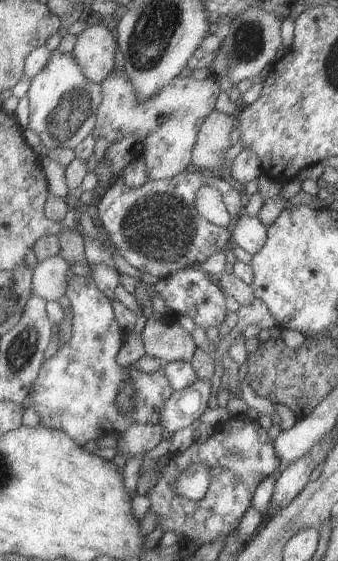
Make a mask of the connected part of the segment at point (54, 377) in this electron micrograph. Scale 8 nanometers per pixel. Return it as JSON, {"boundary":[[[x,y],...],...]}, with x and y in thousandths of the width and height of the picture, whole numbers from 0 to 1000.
{"boundary":[[[216,488],[198,497],[192,528],[216,563],[207,602],[160,633],[118,647],[112,668],[83,697],[89,727],[118,747],[112,759],[189,768],[222,793],[249,795],[260,786],[302,779],[349,779],[379,758],[467,756],[467,736],[512,697],[479,656],[456,665],[414,665],[411,717],[379,736],[355,736],[343,725],[355,686],[411,663],[391,651],[361,656],[343,647],[367,590],[337,569],[328,537],[266,494]]]}

